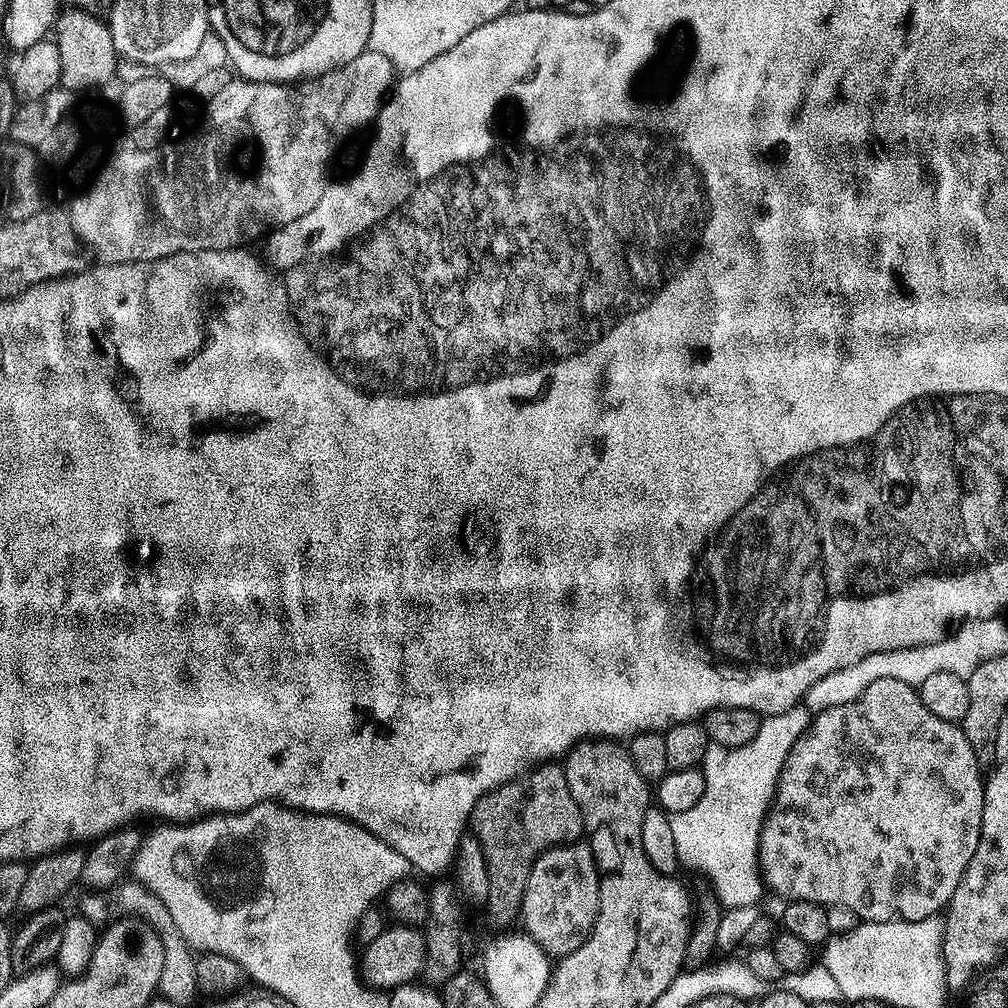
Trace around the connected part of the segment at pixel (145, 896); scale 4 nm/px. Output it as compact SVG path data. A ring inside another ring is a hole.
M121 882L115 888L105 888L103 892L92 892L81 902L78 912L79 915L85 916L87 920L97 926L107 925L110 918L119 917L121 914L143 920L158 936L164 951L158 987L159 995L173 1006L188 1004L192 999L197 999L196 956L193 949L189 948L188 943L182 938L178 926L174 926L174 918L170 918L170 910L166 910L166 906L162 906L159 898L143 884Z

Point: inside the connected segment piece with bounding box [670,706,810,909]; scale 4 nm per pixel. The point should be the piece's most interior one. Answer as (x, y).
(719, 838)

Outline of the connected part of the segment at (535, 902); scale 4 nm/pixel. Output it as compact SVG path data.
M577 842L561 844L559 848L549 848L536 859L530 870L530 878L526 878L526 890L520 903L519 919L524 920L523 931L549 958L559 958L574 954L578 946L588 941L596 915L600 909L600 877L602 873L596 868L596 859L592 853L591 843Z

